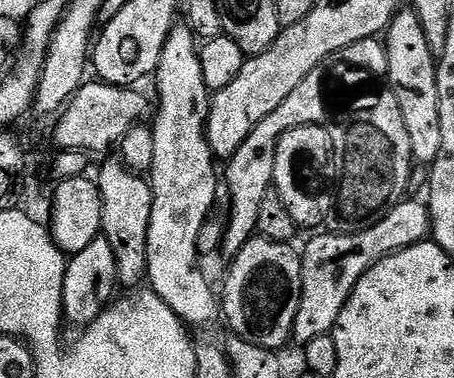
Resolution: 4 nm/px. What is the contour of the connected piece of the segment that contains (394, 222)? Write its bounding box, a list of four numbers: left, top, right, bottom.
[292,199,432,347]

